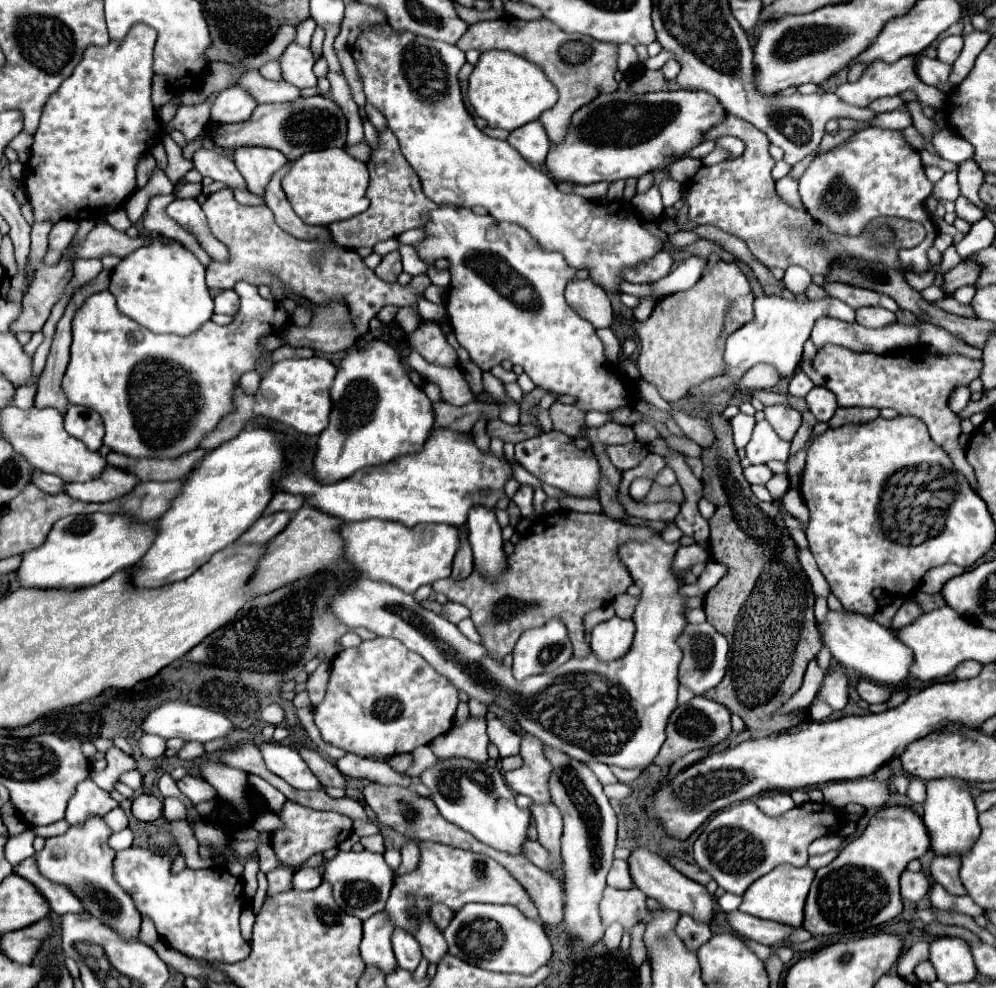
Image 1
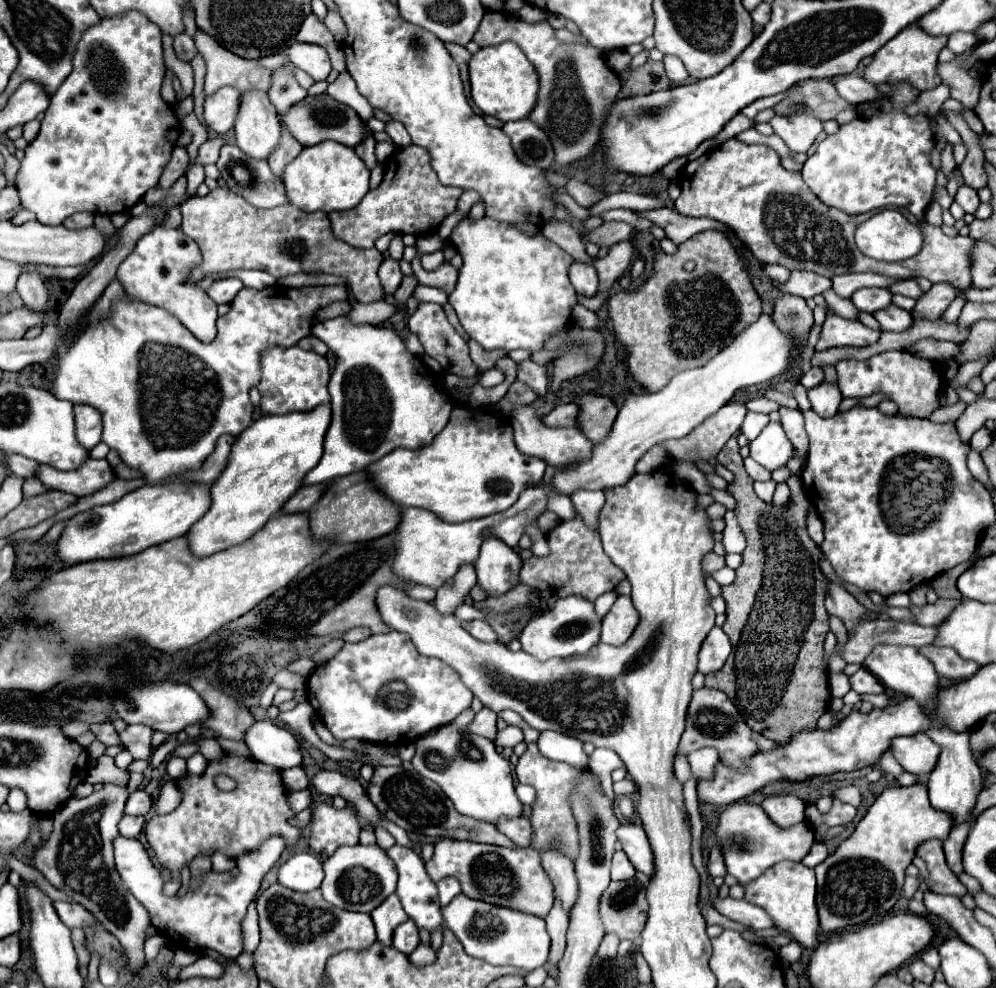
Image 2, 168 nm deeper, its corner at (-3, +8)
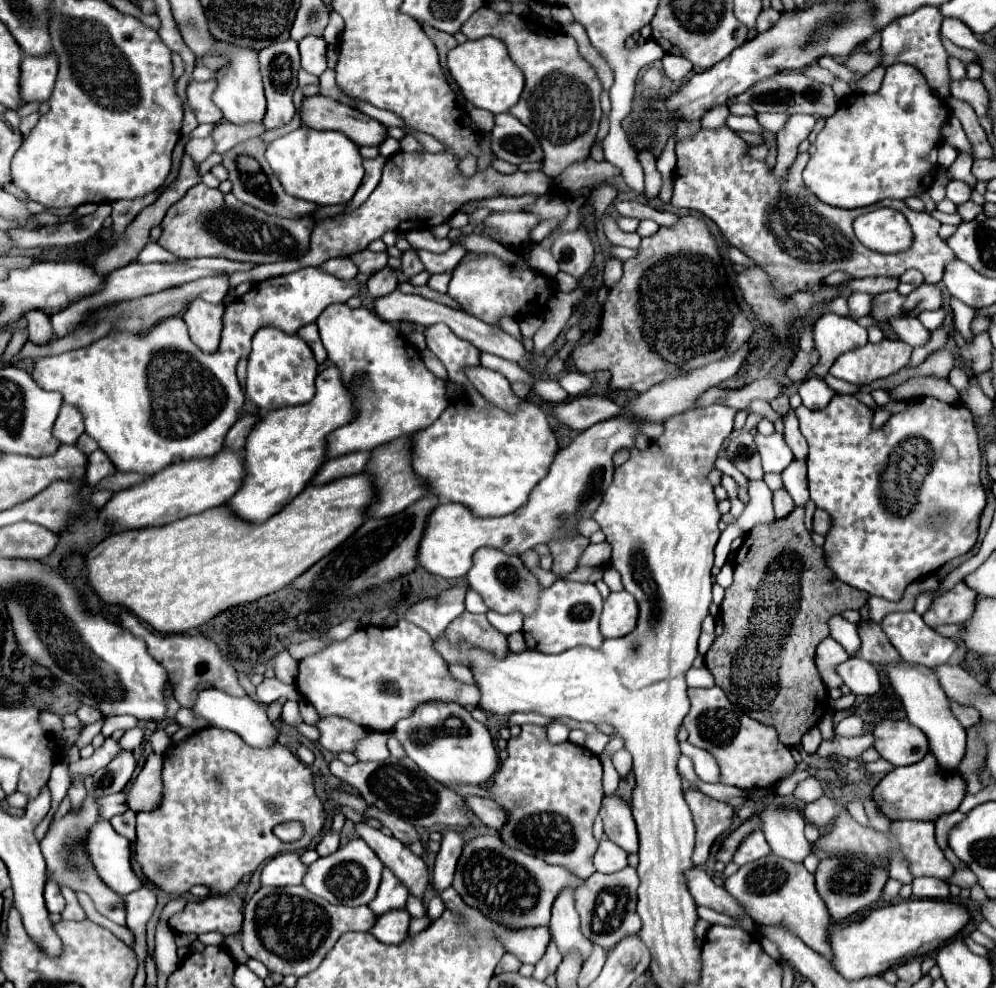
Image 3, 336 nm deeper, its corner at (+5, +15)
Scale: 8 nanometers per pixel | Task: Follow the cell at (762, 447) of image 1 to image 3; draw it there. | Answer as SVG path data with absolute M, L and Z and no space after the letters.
M780 433L774 435L756 435L756 445L762 455L764 473L782 473L794 459L792 451L784 443L784 437Z

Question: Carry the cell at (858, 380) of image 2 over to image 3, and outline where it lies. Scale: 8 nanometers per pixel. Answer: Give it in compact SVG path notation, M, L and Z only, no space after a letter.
M886 339L882 343L868 343L840 355L830 367L830 375L850 383L870 385L876 379L898 373L910 361L910 355L912 347L904 341Z

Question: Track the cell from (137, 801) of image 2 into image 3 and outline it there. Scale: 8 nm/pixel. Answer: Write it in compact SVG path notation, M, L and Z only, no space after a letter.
M114 793L114 795L102 797L100 801L96 801L96 805L98 805L98 813L100 813L102 819L112 819L114 815L120 815L120 813L128 811L124 793Z

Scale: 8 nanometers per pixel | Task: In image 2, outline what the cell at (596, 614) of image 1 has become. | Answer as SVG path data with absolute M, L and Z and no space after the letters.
M606 592L606 594L602 594L600 598L596 598L596 600L594 600L594 610L596 610L596 614L602 618L602 616L612 608L612 604L616 602L616 598L618 598L616 592Z

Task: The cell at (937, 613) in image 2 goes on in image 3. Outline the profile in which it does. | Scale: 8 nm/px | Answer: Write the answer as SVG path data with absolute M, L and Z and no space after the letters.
M958 583L954 589L934 599L932 607L924 615L924 623L932 629L946 623L964 623L968 617L972 617L976 599L978 593L974 589L970 589L966 583Z

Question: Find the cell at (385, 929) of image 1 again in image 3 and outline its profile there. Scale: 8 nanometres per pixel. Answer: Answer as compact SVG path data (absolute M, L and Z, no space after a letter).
M386 867L382 873L382 883L378 887L378 895L368 905L376 915L382 915L390 909L404 909L408 899L408 889L396 881L396 875Z

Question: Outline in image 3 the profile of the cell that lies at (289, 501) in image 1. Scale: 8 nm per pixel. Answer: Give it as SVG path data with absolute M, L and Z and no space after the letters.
M330 305L328 309L324 309L324 313L318 317L316 323L328 359L342 371L342 381L346 383L348 389L352 389L356 407L360 409L358 413L360 417L356 417L350 425L344 425L330 433L328 459L354 453L354 451L372 451L374 447L384 445L396 437L402 437L412 431L422 431L430 427L440 417L440 413L448 407L448 401L444 397L446 383L424 367L420 351L406 339L400 339L402 335L388 321L382 321L366 307L350 309L348 305Z

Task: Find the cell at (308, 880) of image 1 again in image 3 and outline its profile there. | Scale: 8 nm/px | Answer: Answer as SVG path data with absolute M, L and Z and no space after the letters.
M282 853L266 863L260 873L262 887L288 887L300 885L306 865L300 861L298 853Z

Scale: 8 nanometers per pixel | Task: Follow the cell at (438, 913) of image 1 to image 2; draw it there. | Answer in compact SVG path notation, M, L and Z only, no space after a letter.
M444 878L438 884L438 896L440 896L440 906L448 906L450 900L460 894L460 884L454 878Z

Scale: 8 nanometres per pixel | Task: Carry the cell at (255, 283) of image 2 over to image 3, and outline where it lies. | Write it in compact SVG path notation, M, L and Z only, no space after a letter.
M148 242L138 255L137 261L141 263L152 262L174 262L177 259L172 254L163 249L157 242Z

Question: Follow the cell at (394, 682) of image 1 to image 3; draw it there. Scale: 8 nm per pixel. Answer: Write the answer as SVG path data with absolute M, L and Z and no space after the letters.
M400 619L394 627L360 627L344 641L332 641L322 651L298 661L296 689L308 699L320 717L338 715L356 719L356 725L374 731L390 731L414 707L426 701L454 701L476 705L480 689L450 677L446 661L432 649L432 637L424 629Z

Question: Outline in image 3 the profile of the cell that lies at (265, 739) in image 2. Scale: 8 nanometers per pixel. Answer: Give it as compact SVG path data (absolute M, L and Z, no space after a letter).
M202 689L198 693L196 705L192 707L192 713L194 713L194 717L204 719L212 727L220 727L220 729L238 733L252 747L268 747L278 741L278 731L266 717L266 707L248 695L232 697L220 689Z

